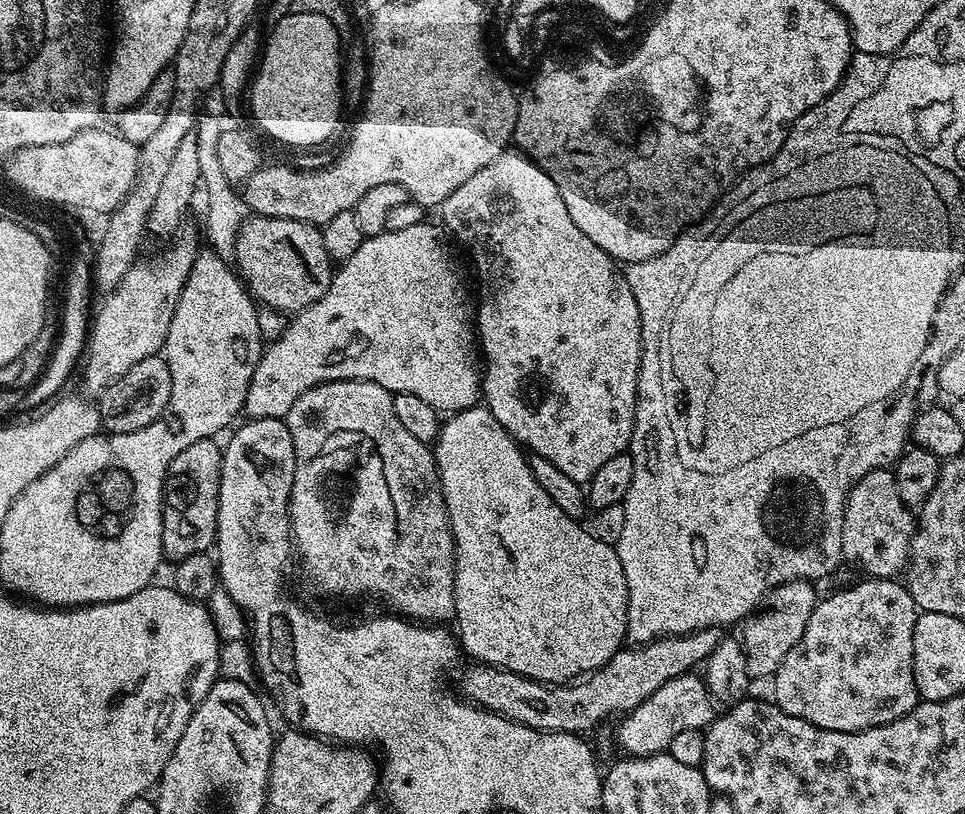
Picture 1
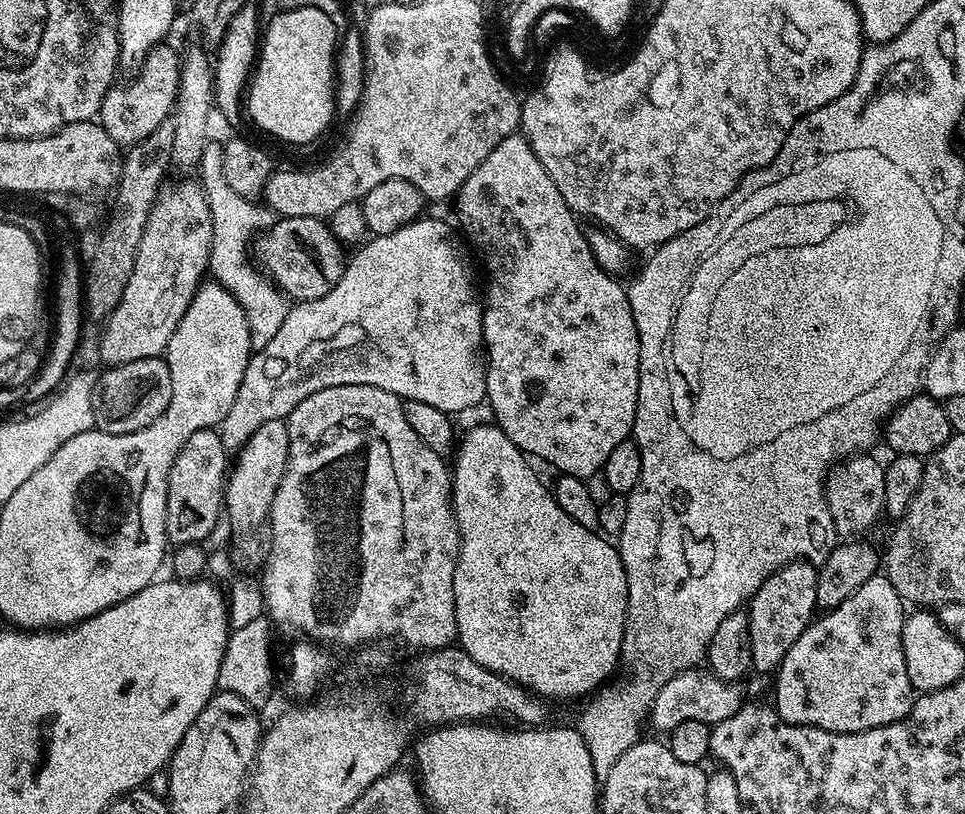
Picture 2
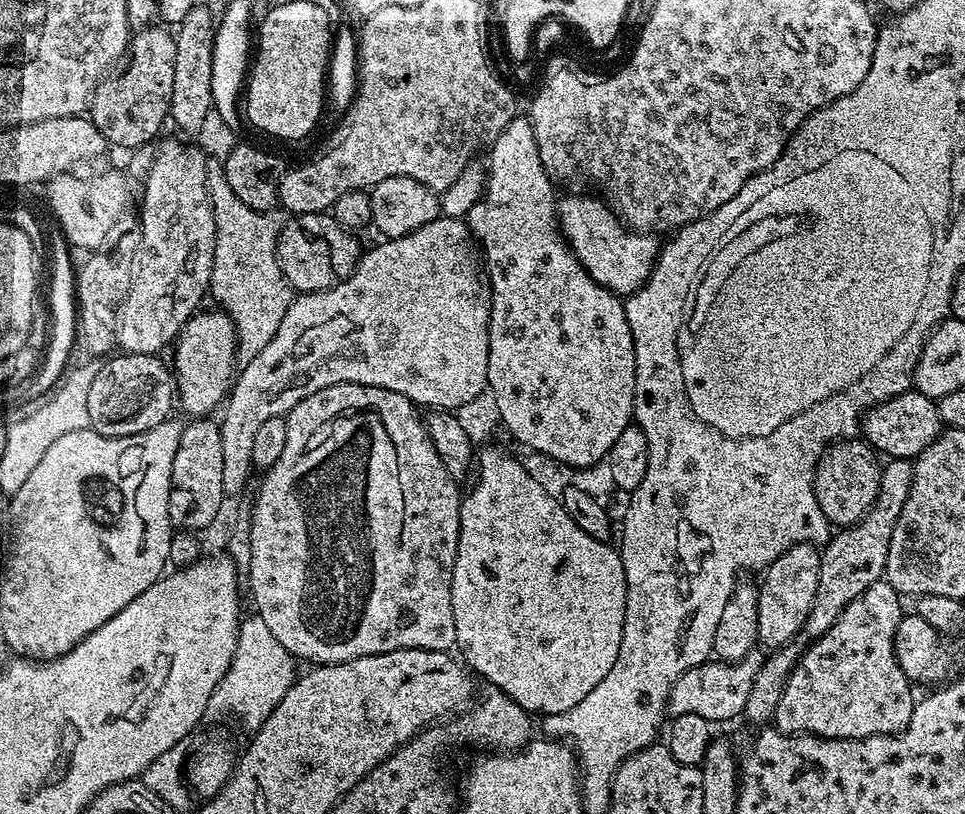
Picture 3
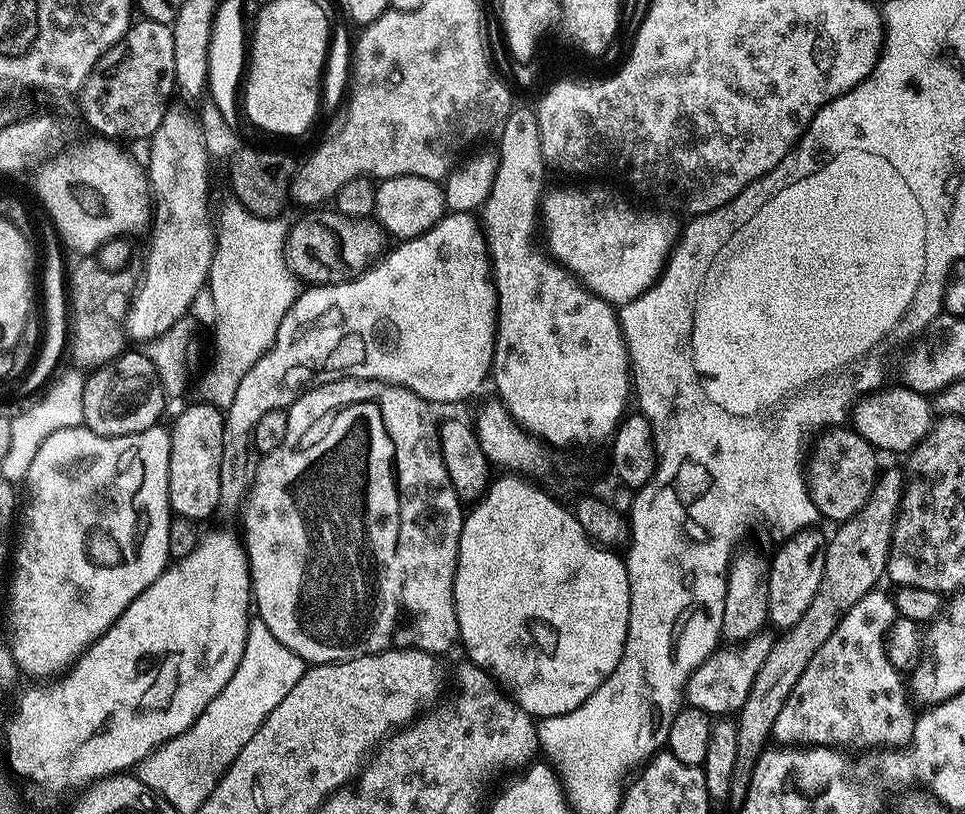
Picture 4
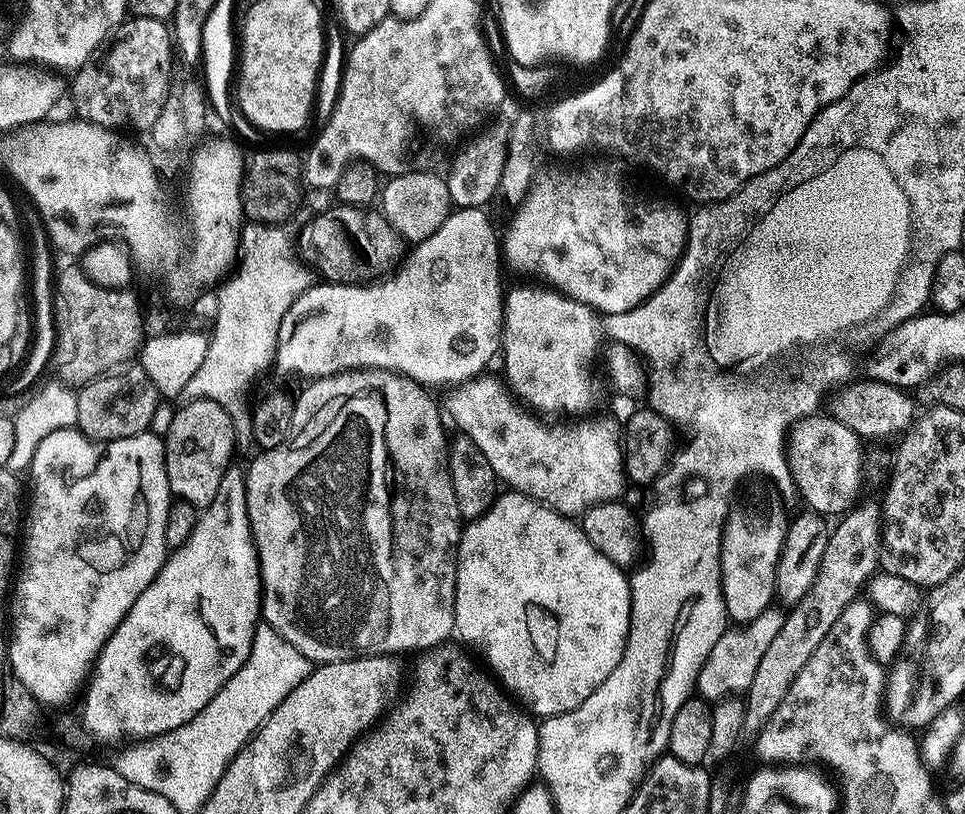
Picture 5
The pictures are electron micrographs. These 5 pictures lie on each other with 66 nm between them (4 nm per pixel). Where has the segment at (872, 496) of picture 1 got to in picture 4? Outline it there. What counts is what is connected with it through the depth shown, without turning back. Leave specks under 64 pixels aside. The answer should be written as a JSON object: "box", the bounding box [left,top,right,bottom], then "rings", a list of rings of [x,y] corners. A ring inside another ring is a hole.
{"box":[806,426,878,521],"rings":[[[832,426],[821,431],[812,448],[812,453],[806,456],[806,483],[808,493],[826,521],[849,520],[870,498],[872,488],[876,484],[878,467],[876,468],[877,449],[848,426]]]}

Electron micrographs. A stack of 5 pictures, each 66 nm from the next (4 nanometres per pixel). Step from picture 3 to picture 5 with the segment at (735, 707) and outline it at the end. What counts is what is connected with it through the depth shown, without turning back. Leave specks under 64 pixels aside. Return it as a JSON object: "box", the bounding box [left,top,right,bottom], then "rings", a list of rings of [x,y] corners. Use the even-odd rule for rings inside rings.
{"box":[695,608,785,702],"rings":[[[767,608],[747,623],[737,623],[728,627],[722,638],[714,642],[714,650],[710,650],[710,658],[706,658],[696,679],[695,691],[703,699],[709,702],[723,700],[725,696],[743,693],[750,686],[750,682],[754,682],[758,662],[762,662],[766,649],[770,647],[770,641],[778,635],[778,630],[782,630],[785,613],[779,612],[778,608]]]}

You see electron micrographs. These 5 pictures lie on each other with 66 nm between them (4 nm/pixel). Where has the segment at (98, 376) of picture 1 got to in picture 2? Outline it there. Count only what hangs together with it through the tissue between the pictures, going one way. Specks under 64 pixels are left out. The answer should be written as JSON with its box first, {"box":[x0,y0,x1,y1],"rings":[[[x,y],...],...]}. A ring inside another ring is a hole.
{"box":[100,178,211,365],"rings":[[[184,178],[181,184],[165,183],[156,195],[150,218],[146,218],[146,230],[134,258],[134,270],[126,282],[126,290],[118,306],[103,321],[104,333],[100,336],[100,356],[105,365],[125,364],[138,358],[160,356],[167,349],[170,338],[182,322],[182,314],[190,306],[194,294],[200,289],[209,271],[208,259],[211,256],[210,207],[200,184],[195,179]]]}

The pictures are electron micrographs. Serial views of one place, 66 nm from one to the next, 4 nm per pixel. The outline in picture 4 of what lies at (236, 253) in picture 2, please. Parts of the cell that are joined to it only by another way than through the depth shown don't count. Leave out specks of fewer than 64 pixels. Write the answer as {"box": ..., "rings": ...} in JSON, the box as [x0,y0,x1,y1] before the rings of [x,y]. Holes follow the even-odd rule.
{"box":[204,206,300,410],"rings":[[[233,206],[223,214],[222,222],[218,224],[208,283],[208,292],[212,294],[212,302],[217,314],[216,361],[204,376],[204,388],[207,403],[221,410],[227,410],[234,402],[234,393],[238,390],[239,382],[272,347],[282,318],[300,293],[299,279],[289,268],[288,260],[284,256],[291,228],[291,223],[285,222],[284,219],[285,217],[282,216],[270,219],[258,218],[242,207]]]}

